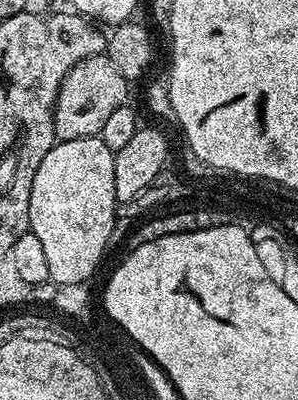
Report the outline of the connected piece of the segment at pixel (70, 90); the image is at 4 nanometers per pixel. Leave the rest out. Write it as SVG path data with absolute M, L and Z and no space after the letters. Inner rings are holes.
M97 54L81 60L64 77L53 112L54 136L58 140L98 136L108 116L116 107L126 104L129 82L119 74L108 54Z

